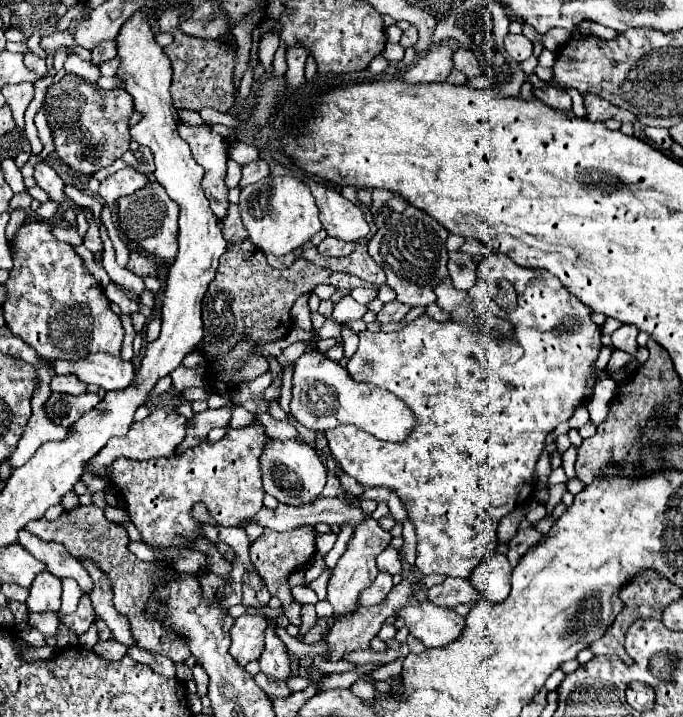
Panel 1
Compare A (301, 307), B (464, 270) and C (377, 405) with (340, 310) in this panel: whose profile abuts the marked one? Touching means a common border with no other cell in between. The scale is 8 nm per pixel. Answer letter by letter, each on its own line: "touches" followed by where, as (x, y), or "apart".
A: apart
B: apart
C: apart

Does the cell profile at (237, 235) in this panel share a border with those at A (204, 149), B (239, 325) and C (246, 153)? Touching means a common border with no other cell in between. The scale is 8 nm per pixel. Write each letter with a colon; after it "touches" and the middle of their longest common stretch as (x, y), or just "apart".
A: touches (227, 213)
B: touches (238, 242)
C: apart

